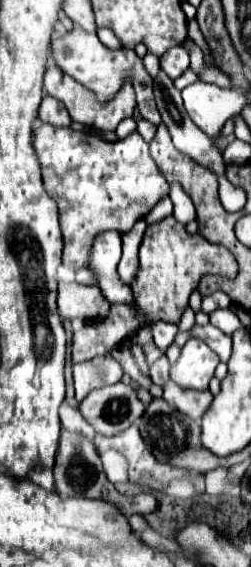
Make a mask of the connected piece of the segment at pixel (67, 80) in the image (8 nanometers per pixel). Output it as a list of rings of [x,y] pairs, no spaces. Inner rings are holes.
[[[49,66],[45,72],[45,82],[43,88],[49,96],[61,100],[69,112],[69,116],[75,122],[81,122],[85,126],[93,126],[97,130],[115,130],[117,125],[125,118],[132,117],[136,109],[135,92],[132,86],[132,79],[127,77],[121,90],[115,98],[107,100],[107,102],[99,102],[95,100],[95,94],[91,90],[87,90],[85,86],[81,86],[79,82],[75,82],[71,76],[65,76],[57,66]]]

